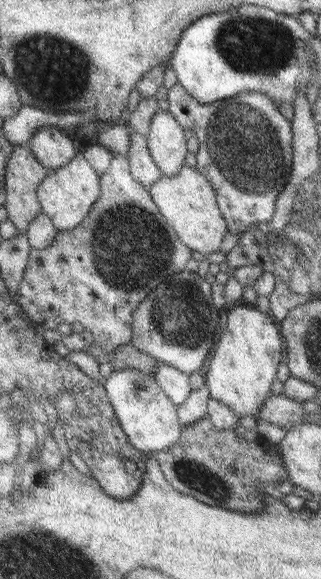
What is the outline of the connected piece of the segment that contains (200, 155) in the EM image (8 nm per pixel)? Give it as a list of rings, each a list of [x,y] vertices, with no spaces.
[[[174,84],[167,89],[167,112],[180,127],[190,129],[198,141],[194,168],[212,187],[226,232],[238,236],[252,224],[266,224],[272,218],[278,193],[284,188],[291,172],[291,127],[282,109],[260,92],[242,92],[230,99],[201,104],[180,85]]]

